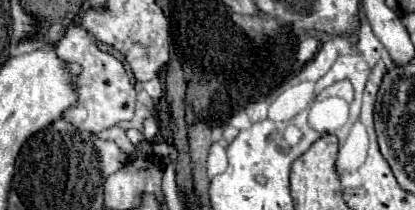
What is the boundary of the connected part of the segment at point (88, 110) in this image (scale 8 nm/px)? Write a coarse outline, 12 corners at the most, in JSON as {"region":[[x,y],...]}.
{"region":[[76,22],[56,46],[80,64],[64,118],[102,132],[134,116],[126,68]]}

